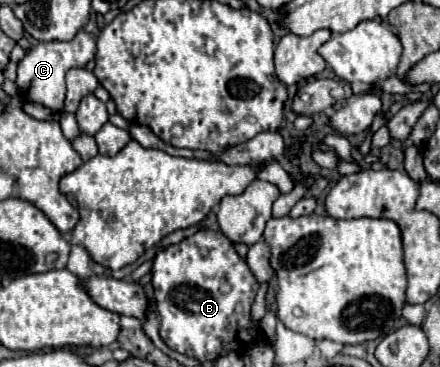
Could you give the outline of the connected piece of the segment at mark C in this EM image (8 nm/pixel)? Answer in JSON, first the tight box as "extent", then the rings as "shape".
{"extent":[18,30,96,112],"shape":[[[80,30],[72,40],[68,42],[40,42],[38,46],[30,48],[26,56],[18,62],[18,90],[20,96],[26,102],[42,104],[50,108],[52,112],[64,110],[64,98],[66,98],[66,72],[70,68],[84,68],[88,60],[92,60],[96,54],[96,36]]]}

